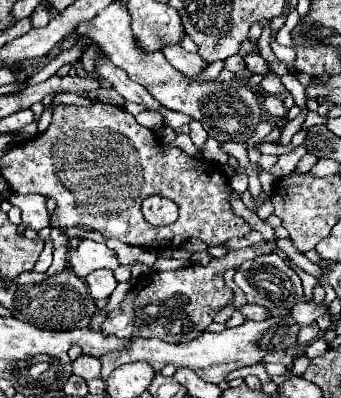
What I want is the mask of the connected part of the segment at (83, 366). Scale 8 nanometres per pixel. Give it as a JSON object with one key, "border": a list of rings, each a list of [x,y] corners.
{"border":[[[80,356],[72,362],[72,368],[74,368],[74,374],[84,378],[84,380],[92,380],[92,378],[100,378],[100,360],[94,358],[94,356]]]}

